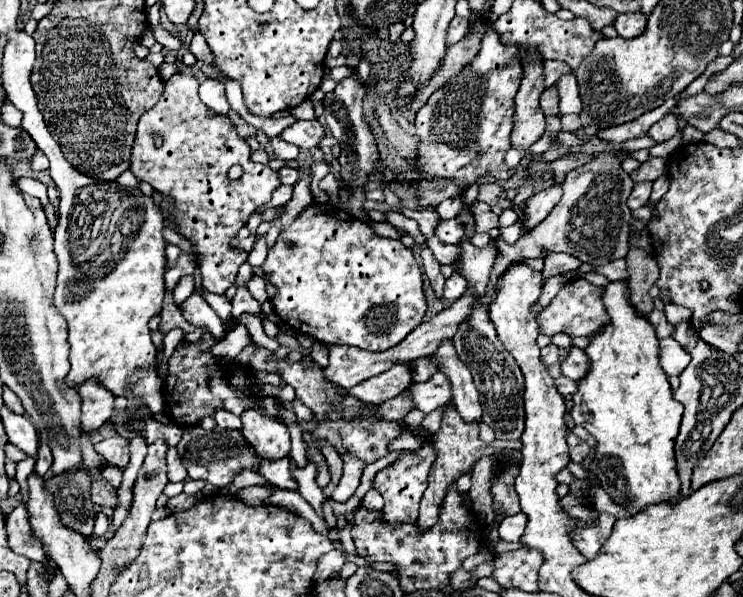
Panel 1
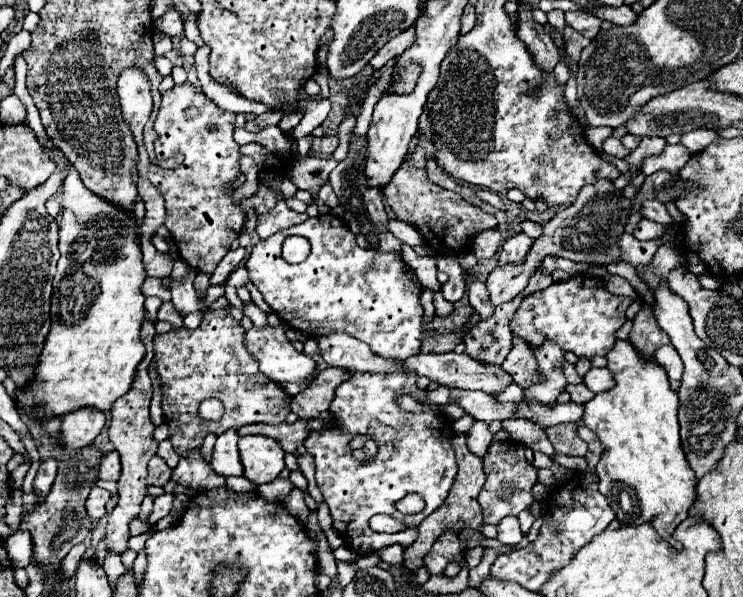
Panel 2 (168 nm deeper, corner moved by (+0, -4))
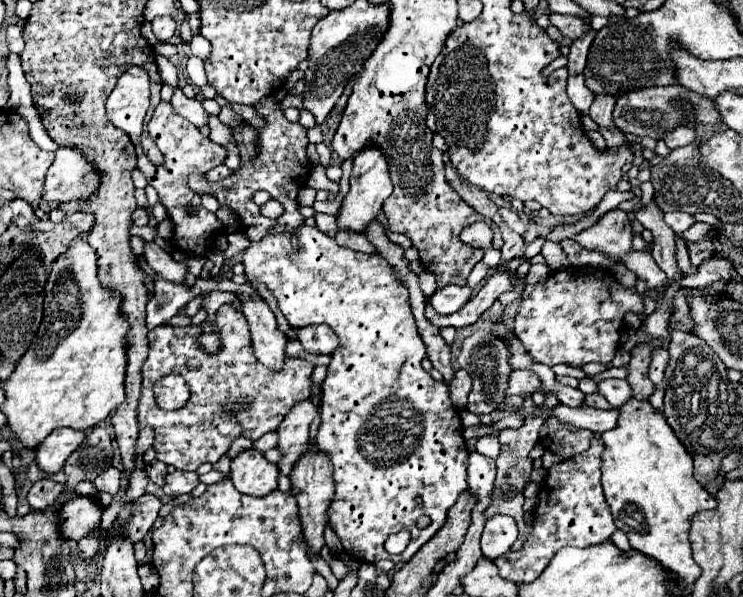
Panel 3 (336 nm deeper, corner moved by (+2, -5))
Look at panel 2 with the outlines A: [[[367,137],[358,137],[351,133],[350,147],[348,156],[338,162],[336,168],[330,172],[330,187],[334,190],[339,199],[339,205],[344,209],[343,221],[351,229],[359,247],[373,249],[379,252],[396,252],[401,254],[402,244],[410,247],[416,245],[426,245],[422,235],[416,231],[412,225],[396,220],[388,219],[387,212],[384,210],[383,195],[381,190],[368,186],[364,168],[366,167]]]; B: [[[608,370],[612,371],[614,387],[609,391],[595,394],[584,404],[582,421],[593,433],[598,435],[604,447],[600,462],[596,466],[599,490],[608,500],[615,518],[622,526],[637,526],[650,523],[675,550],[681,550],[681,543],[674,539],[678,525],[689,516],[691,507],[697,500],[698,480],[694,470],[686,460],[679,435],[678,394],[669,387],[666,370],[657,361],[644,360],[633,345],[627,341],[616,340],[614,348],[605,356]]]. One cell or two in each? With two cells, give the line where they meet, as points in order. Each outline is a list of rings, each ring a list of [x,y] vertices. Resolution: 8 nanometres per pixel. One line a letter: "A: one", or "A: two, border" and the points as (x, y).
A: two, border (389, 220), (387, 228), (402, 243)
B: one

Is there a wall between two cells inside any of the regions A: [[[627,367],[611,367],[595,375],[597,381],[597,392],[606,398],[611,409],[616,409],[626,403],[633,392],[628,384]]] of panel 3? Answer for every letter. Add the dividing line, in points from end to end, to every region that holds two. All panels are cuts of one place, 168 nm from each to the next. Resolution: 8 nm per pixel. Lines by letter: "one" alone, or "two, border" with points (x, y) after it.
A: two, border (624, 379), (610, 377), (601, 378), (597, 381)

